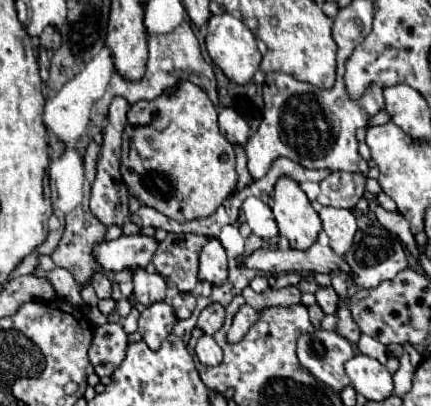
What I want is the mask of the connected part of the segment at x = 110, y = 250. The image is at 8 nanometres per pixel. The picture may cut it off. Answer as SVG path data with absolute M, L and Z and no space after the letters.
M132 235L118 237L114 241L102 241L92 249L92 257L104 271L118 273L122 269L138 269L146 267L152 261L158 243L154 237Z

